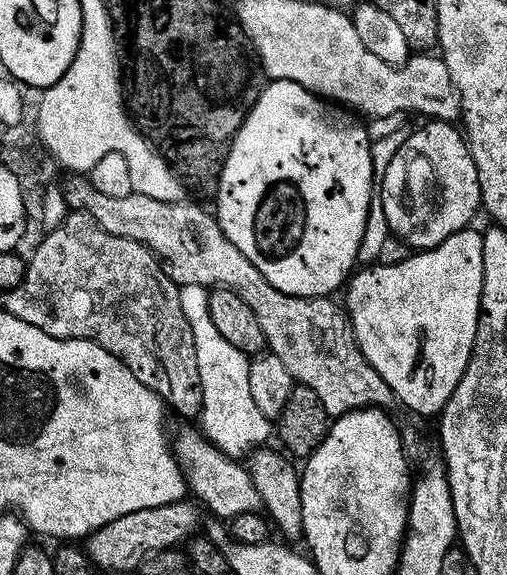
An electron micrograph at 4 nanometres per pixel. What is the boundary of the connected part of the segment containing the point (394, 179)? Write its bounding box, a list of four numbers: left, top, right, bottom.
[380,119,482,250]

